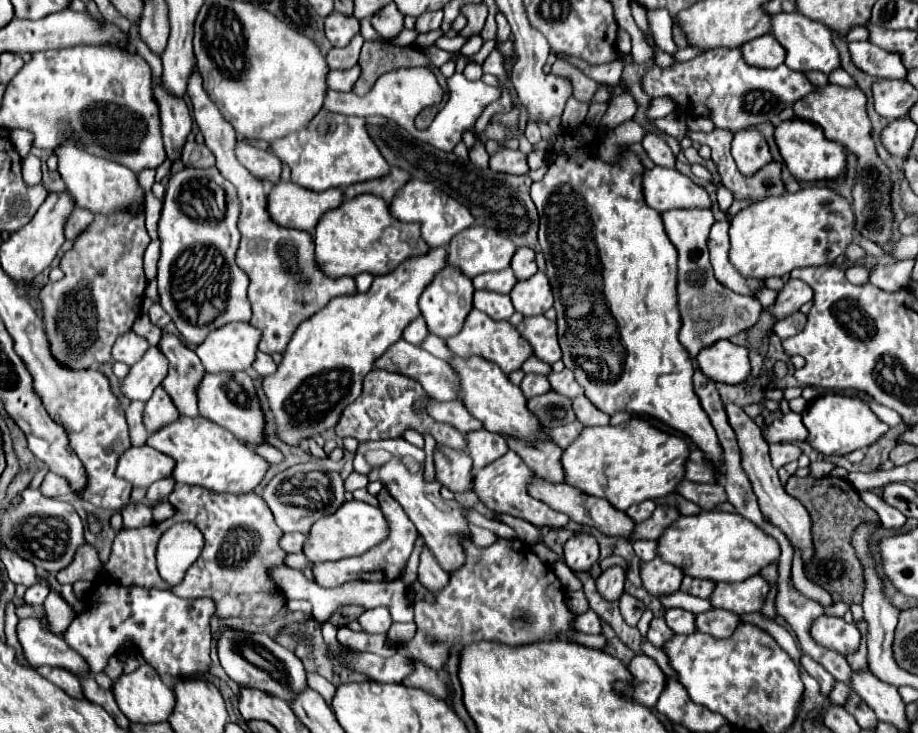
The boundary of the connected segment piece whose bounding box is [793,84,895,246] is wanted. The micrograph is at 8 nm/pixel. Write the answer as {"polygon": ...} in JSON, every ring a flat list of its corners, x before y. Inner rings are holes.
{"polygon":[[827,84,819,88,815,96,807,96,807,100,799,100,799,104,795,104,793,110,797,118,819,124,829,140,843,144,851,154,857,156,855,184,851,190,855,228,863,238,879,246,885,246,887,242,891,244,893,242,893,220,895,220,895,214,891,210,893,180,891,180,891,170,879,158,873,136,871,136,873,126,867,116,867,96,859,88,841,88,841,86]]}

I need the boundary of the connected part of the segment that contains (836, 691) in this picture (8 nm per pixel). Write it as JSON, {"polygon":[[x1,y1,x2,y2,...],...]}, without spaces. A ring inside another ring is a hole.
{"polygon":[[835,682,833,690,829,692,829,700,833,704,845,704,845,700,847,700,847,686,843,682]]}

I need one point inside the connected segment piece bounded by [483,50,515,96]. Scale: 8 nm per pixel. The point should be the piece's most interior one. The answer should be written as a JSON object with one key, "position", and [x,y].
{"position":[494,64]}

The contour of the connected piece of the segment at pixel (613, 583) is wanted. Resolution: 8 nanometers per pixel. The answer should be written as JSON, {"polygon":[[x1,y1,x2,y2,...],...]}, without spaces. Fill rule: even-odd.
{"polygon":[[611,566,601,572,597,578,597,590,607,600,617,600,623,594,625,586,625,570,621,566]]}

